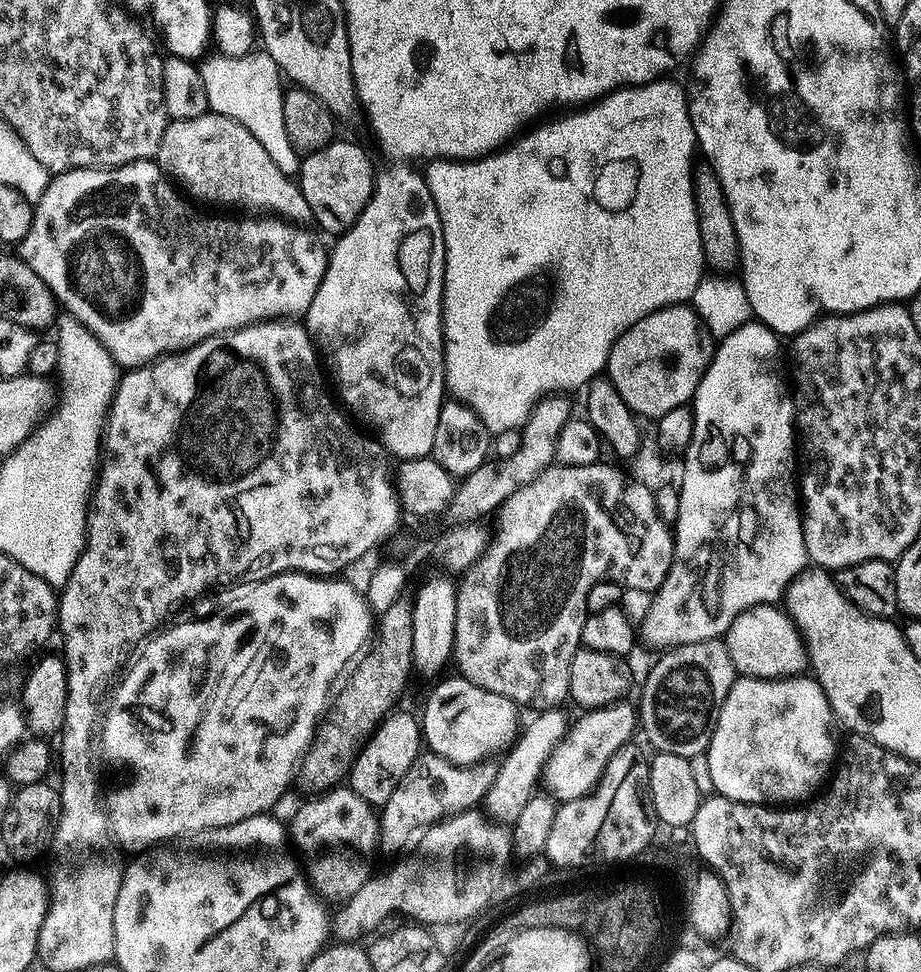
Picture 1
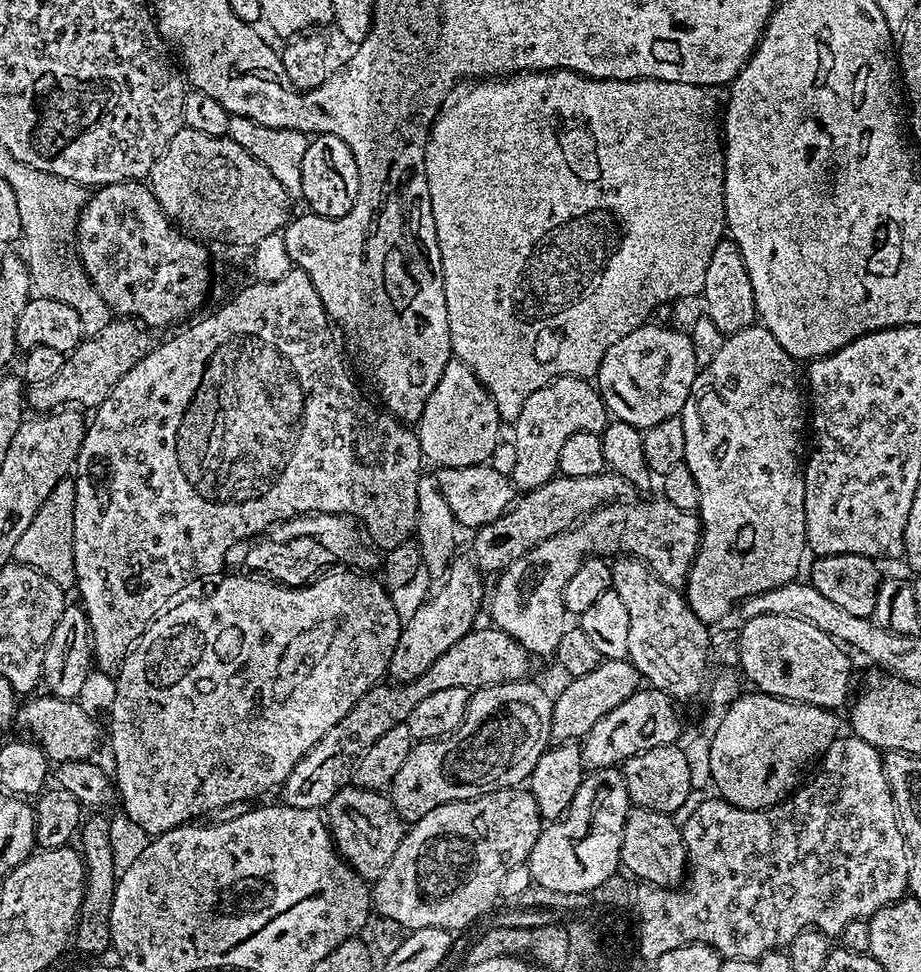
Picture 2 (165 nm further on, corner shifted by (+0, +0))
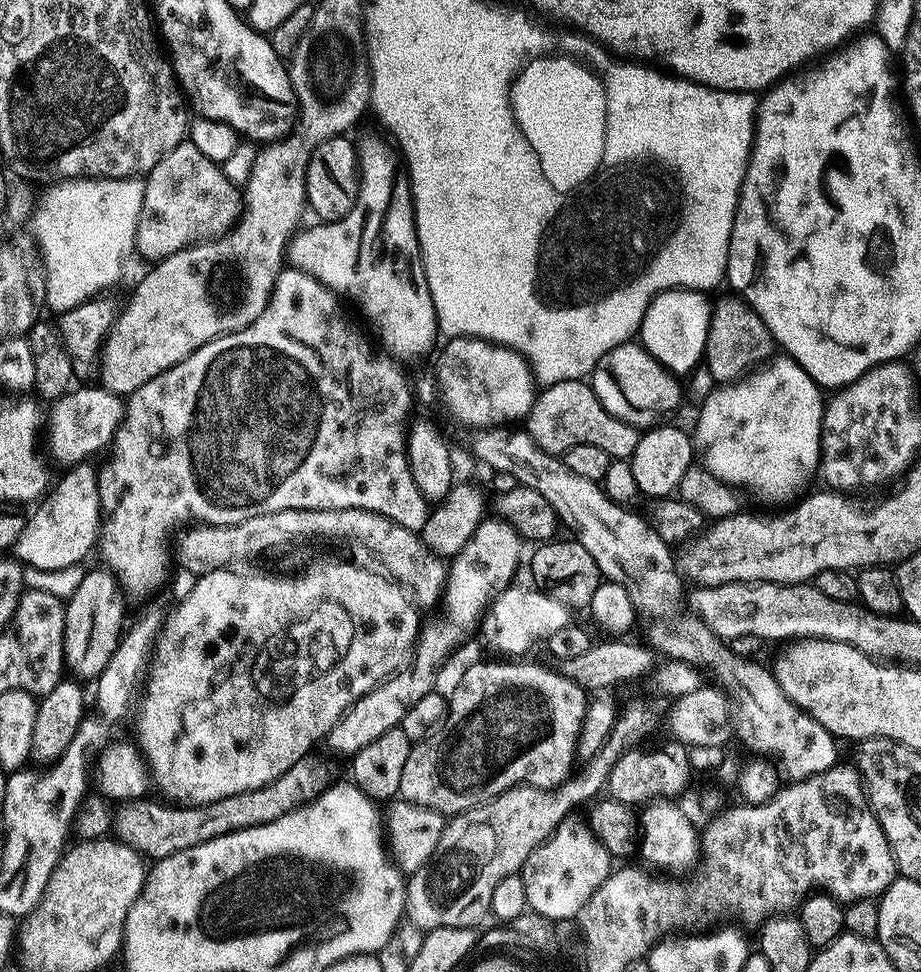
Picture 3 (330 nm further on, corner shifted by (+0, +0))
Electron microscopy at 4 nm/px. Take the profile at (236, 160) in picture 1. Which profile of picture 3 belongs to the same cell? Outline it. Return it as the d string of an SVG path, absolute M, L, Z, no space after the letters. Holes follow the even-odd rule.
M185 142L174 146L170 154L166 154L146 174L144 180L144 201L136 227L134 248L137 248L148 262L159 262L167 256L173 256L183 248L191 248L206 240L214 240L224 235L239 221L242 215L242 192L228 181L225 169L216 164L198 146Z

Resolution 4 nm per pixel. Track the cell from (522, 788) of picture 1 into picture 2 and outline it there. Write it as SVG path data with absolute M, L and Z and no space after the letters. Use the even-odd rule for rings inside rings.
M628 658L622 660L601 659L599 666L594 670L590 670L590 674L571 677L567 682L569 684L566 685L560 693L555 693L552 701L551 739L556 742L576 742L587 736L588 731L590 731L602 717L606 714L610 714L610 710L614 710L614 706L626 702L626 698L630 698L637 692L641 687L642 677Z

